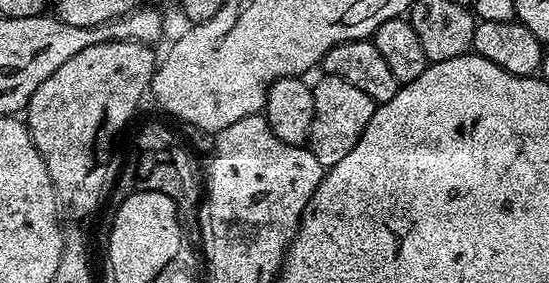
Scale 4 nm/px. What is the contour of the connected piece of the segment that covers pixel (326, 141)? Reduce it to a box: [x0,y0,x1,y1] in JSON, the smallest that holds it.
[307,75,377,167]

